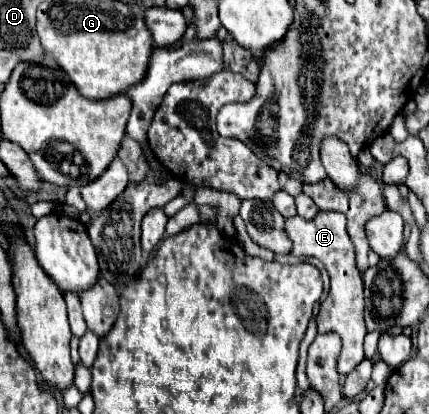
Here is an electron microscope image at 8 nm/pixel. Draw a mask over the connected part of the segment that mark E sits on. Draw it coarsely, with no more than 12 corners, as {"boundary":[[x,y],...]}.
{"boundary":[[292,216],[294,256],[318,258],[330,278],[320,328],[342,338],[338,374],[364,360],[362,274],[346,216]]}

